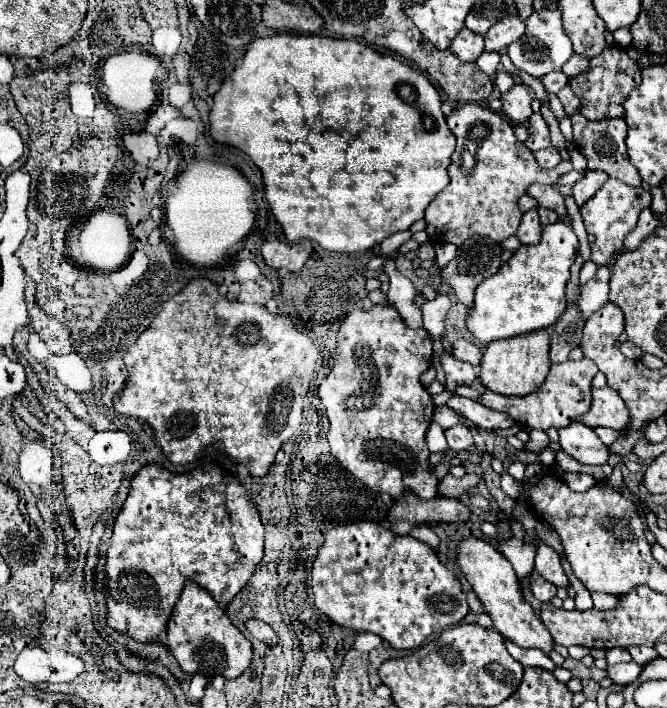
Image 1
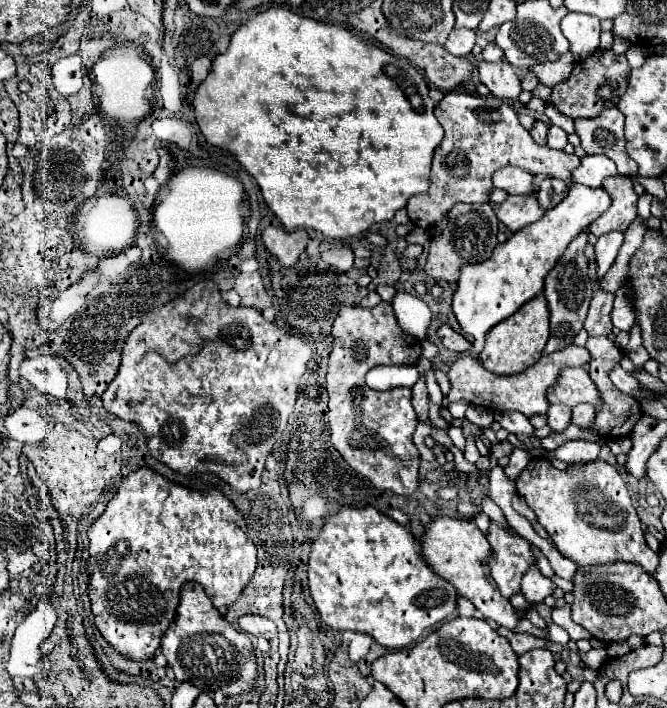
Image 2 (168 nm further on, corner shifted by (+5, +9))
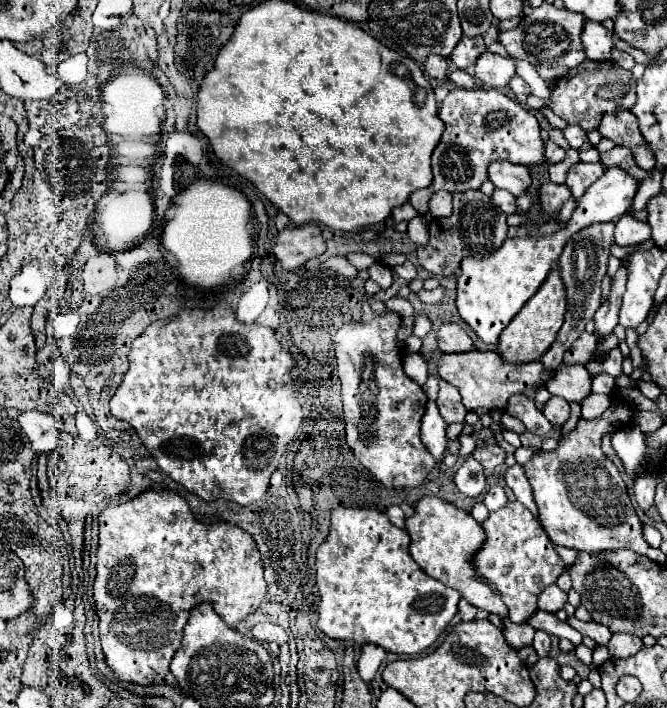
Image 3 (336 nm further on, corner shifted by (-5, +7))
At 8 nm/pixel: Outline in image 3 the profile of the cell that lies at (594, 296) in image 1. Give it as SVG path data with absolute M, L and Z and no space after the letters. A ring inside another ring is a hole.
M624 214L616 222L614 238L616 238L618 246L632 246L632 244L646 242L650 238L650 224L642 222L642 220L636 220L630 214Z

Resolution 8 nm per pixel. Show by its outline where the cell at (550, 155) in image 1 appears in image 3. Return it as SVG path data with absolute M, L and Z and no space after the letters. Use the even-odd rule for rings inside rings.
M568 126L568 128L564 130L564 136L566 136L566 140L570 142L572 148L580 148L580 146L588 140L586 130L582 130L582 128L578 128L578 126Z

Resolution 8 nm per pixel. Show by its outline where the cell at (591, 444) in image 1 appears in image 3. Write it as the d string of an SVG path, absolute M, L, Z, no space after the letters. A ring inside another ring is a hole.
M552 396L544 408L542 408L542 414L554 424L554 426L562 426L568 418L570 418L570 404L558 396Z

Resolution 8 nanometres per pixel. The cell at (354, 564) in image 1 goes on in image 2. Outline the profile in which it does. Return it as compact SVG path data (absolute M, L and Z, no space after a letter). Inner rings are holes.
M342 508L322 526L308 560L308 586L322 620L334 630L354 630L372 636L386 648L404 648L420 634L446 620L456 610L456 588L440 578L422 558L422 546L412 532L376 508Z

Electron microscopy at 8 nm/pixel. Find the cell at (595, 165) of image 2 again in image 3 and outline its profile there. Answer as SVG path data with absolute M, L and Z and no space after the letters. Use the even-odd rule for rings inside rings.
M614 146L610 152L602 154L602 164L604 164L606 168L610 168L610 166L622 166L624 170L628 170L628 172L630 172L632 176L636 176L638 180L644 180L644 178L648 176L648 172L646 172L646 170L642 170L642 168L638 168L638 166L636 166L634 156L632 156L630 148Z

